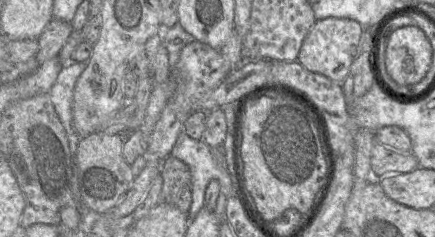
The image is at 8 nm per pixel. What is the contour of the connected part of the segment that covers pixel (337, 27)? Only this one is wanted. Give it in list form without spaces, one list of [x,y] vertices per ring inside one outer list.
[[[329,17],[316,21],[305,37],[297,61],[307,70],[328,77],[342,85],[360,52],[364,26],[349,18]]]

